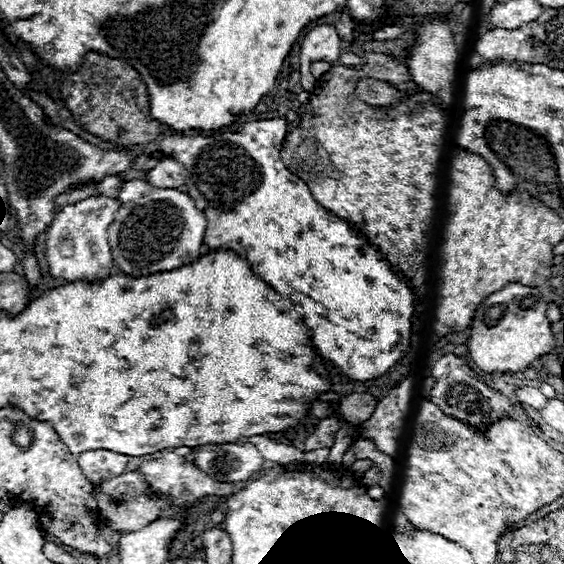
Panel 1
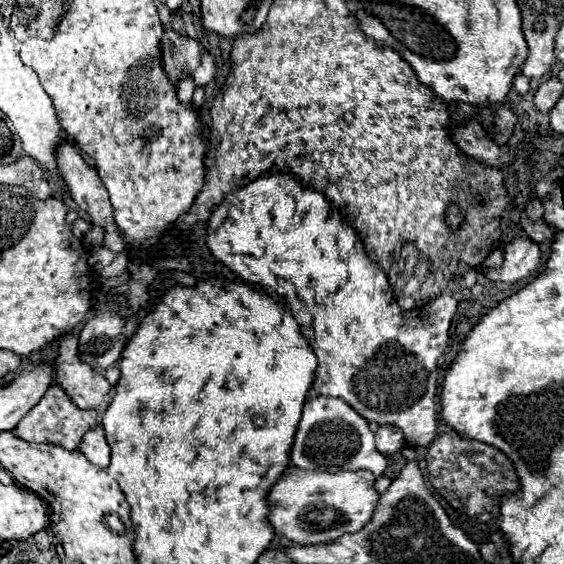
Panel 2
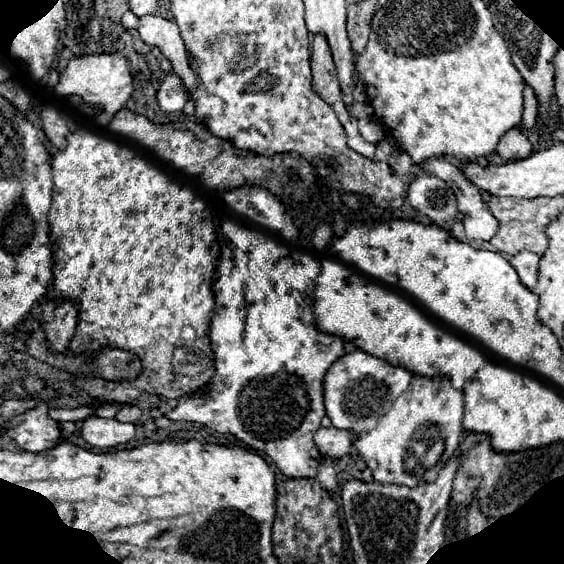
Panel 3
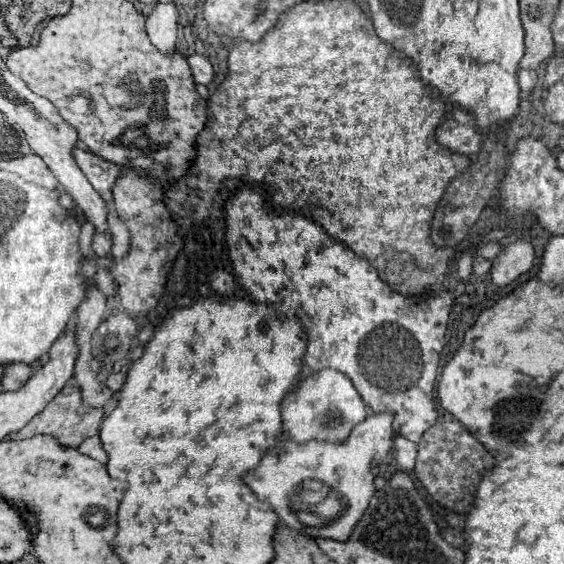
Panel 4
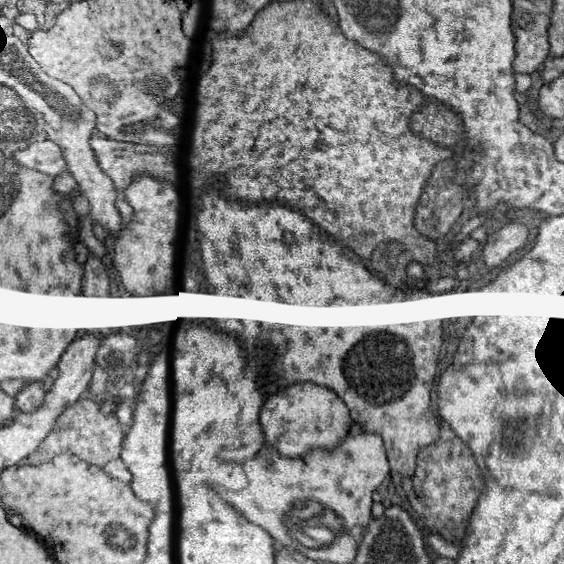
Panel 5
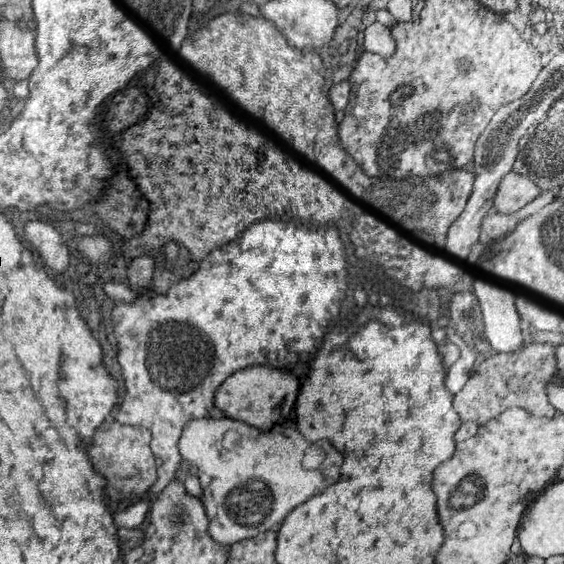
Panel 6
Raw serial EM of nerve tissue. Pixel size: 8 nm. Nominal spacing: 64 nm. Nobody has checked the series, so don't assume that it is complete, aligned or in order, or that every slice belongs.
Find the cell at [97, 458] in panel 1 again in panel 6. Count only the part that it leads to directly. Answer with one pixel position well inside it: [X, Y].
[466, 430]

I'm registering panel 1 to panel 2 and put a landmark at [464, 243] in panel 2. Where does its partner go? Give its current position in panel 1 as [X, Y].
[329, 105]

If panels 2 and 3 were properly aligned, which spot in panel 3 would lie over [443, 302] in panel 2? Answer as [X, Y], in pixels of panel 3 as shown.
[185, 403]

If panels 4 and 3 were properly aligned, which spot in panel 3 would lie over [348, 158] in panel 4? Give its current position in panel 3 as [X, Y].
[159, 218]

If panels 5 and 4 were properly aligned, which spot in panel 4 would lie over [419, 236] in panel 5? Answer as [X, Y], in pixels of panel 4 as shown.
[428, 253]

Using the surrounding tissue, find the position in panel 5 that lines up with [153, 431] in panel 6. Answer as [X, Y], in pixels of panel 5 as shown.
[411, 448]

